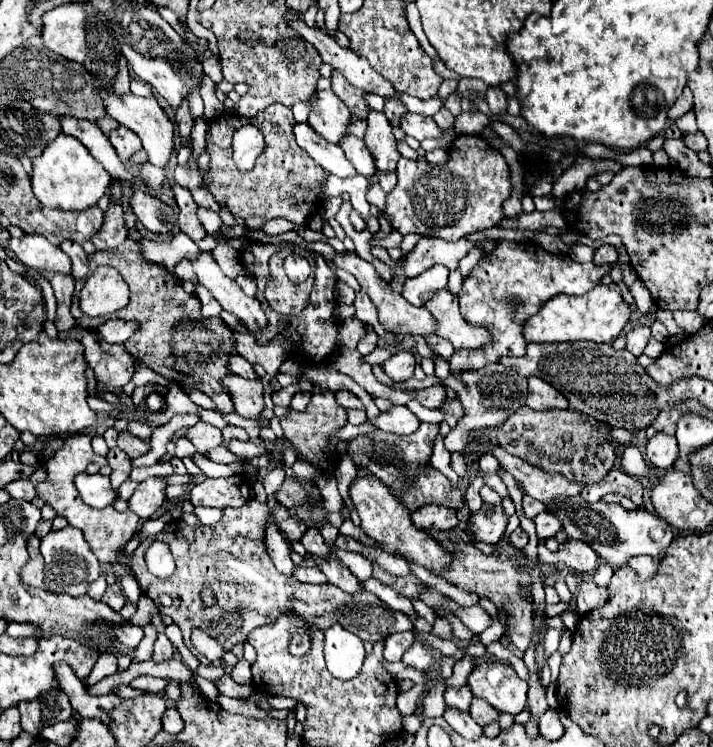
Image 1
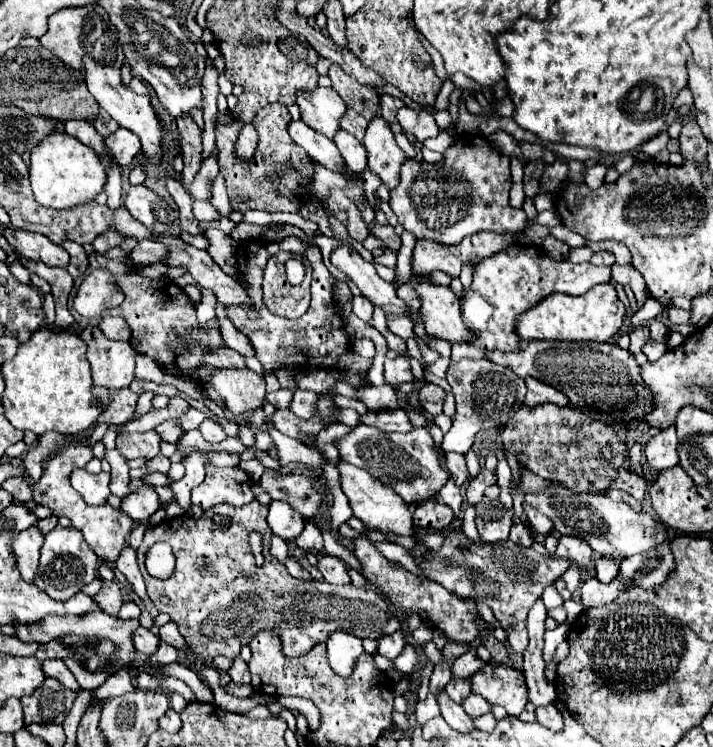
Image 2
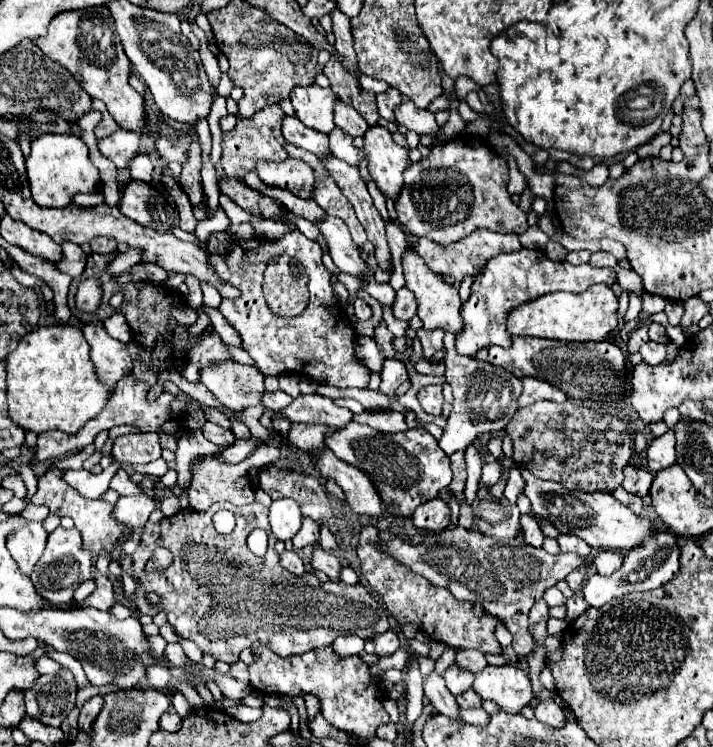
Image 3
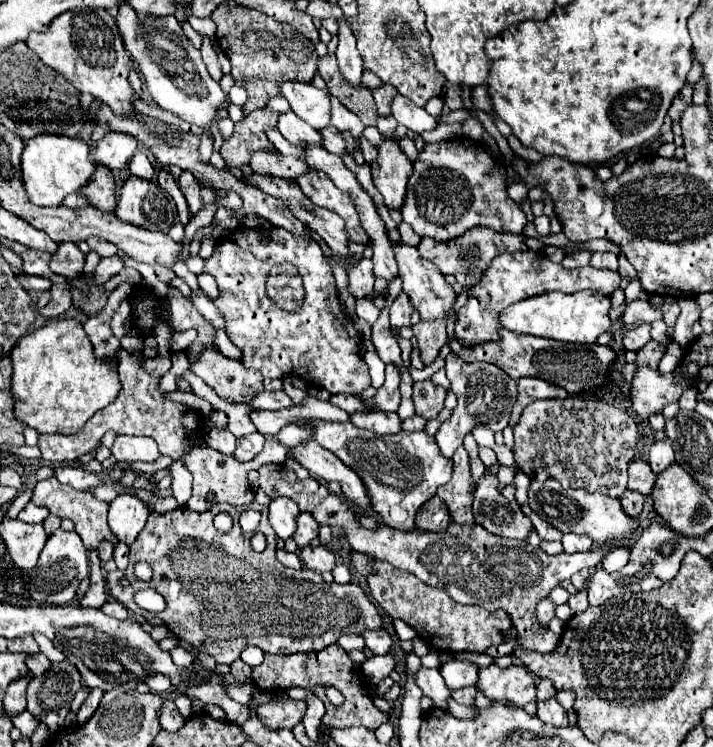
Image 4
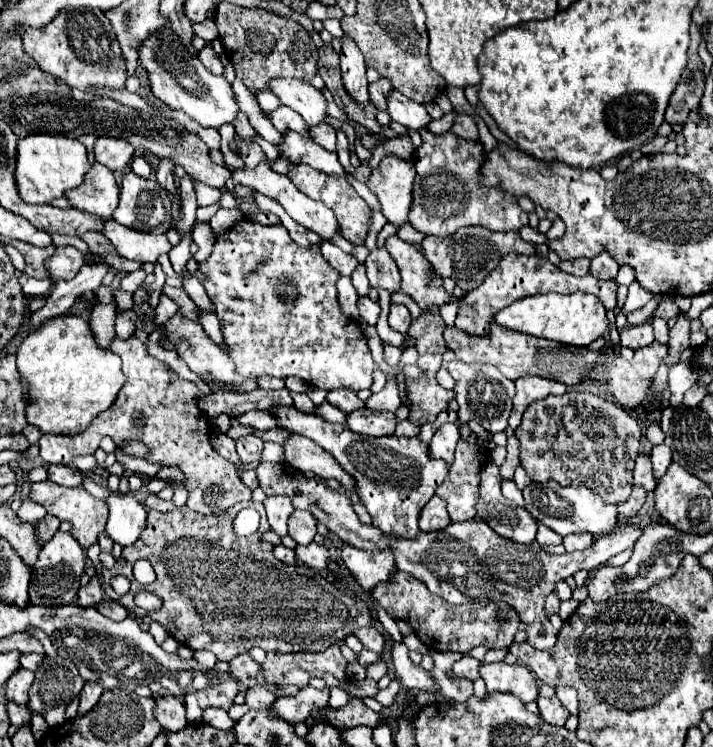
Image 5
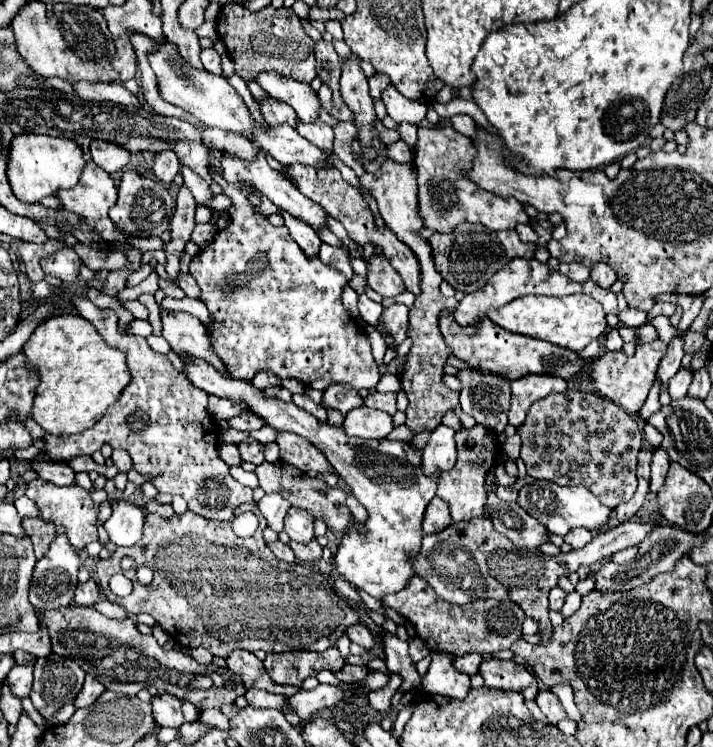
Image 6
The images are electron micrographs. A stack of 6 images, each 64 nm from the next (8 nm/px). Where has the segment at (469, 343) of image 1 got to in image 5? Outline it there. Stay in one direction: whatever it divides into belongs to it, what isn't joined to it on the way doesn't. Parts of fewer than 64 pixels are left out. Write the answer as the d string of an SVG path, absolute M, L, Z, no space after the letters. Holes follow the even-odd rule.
M390 236L386 240L386 250L400 268L400 290L414 298L422 312L428 312L434 306L442 308L452 300L452 294L442 286L442 276L432 268L432 264L428 264L416 246L402 242L398 236Z

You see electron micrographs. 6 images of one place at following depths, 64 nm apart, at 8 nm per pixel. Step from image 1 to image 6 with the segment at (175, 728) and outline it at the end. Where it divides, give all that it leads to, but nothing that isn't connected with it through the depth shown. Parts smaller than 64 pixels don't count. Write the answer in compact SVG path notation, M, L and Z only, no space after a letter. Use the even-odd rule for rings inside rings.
M156 694L152 698L152 706L154 706L154 720L160 726L168 726L168 728L180 728L184 724L184 714L182 714L182 700L178 700L172 694Z

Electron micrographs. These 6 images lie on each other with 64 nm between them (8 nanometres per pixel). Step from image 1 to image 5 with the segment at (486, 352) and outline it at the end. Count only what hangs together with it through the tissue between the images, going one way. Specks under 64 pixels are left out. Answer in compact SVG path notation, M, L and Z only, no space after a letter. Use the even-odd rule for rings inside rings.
M538 254L504 256L504 260L500 260L498 268L488 274L488 280L484 280L484 284L480 284L480 288L474 288L472 292L468 292L462 298L460 310L456 316L456 328L462 332L468 332L468 334L474 334L474 336L488 336L488 328L494 322L494 314L498 310L502 310L504 306L510 306L518 298L546 294L546 292L572 294L578 290L598 296L602 300L602 304L606 306L606 310L614 310L614 306L616 306L616 290L618 290L616 280L596 280L596 276L592 276L592 272L588 272L586 276L574 276L574 274L562 272L558 266L550 264L548 258L542 258Z

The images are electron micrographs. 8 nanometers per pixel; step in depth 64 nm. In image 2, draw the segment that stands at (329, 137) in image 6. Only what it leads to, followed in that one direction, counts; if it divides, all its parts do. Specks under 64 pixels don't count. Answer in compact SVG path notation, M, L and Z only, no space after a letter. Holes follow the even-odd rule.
M340 130L334 136L334 142L352 172L362 174L368 170L368 152L364 152L364 144L360 140L356 140L352 134Z

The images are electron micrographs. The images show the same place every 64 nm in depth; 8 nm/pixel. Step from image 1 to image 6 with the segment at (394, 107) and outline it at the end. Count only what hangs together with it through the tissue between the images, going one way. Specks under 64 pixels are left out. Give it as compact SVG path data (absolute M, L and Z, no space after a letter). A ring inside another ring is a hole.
M376 74L376 76L368 78L368 82L370 82L370 96L372 96L374 100L380 100L384 88L390 86L390 78L388 78L386 74Z

